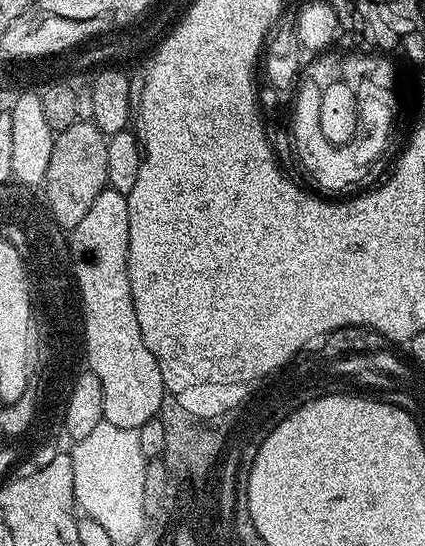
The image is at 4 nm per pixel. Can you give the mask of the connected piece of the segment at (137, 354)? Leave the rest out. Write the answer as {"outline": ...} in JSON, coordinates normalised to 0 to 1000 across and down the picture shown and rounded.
{"outline":[[[249,341],[233,355],[233,363],[224,363],[224,372],[214,377],[214,385],[205,385],[205,392],[195,399],[195,407],[186,407],[186,414],[176,414],[169,425],[169,438],[162,441],[162,458],[184,469],[186,478],[186,531],[195,531],[202,544],[205,559],[205,648],[219,652],[219,667],[212,679],[221,681],[233,692],[233,700],[242,707],[242,758],[252,773],[261,773],[261,780],[289,780],[292,784],[327,786],[336,780],[336,773],[362,767],[376,751],[376,740],[393,723],[388,716],[388,701],[384,700],[384,685],[374,685],[374,663],[365,663],[365,648],[355,648],[355,641],[346,641],[346,626],[336,626],[336,612],[327,604],[327,582],[318,582],[318,560],[313,559],[313,540],[308,538],[308,524],[304,522],[304,363],[280,353],[278,348]]]}

